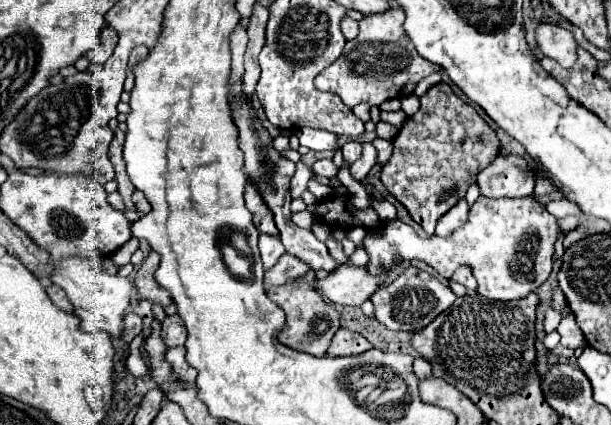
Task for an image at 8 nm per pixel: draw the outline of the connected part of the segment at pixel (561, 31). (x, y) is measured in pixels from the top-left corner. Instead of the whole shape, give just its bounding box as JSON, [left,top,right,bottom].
[537,24,577,68]

